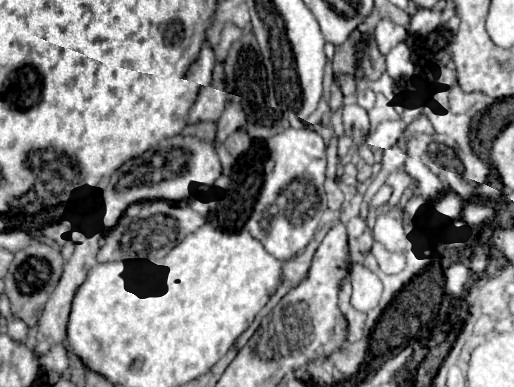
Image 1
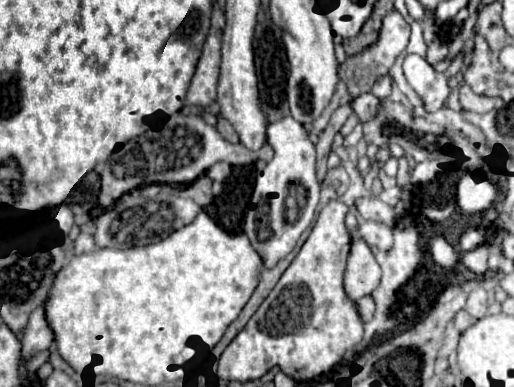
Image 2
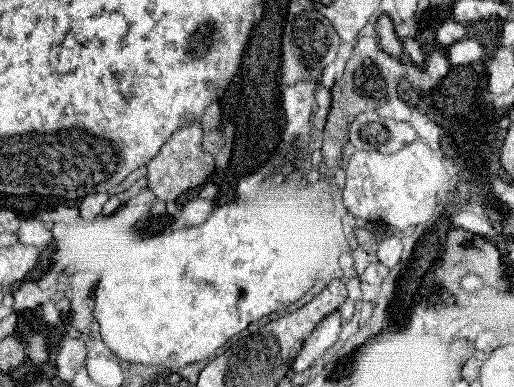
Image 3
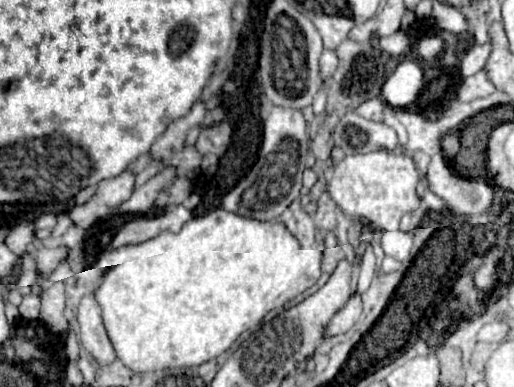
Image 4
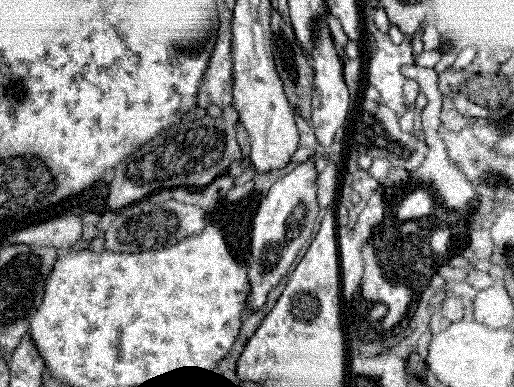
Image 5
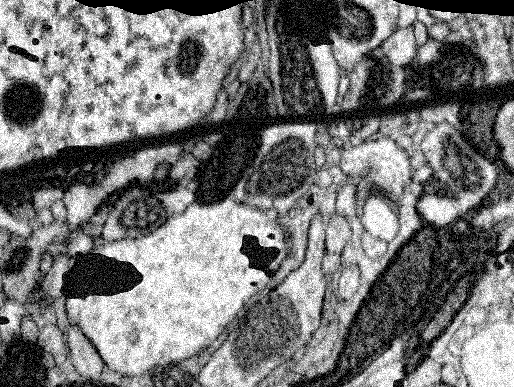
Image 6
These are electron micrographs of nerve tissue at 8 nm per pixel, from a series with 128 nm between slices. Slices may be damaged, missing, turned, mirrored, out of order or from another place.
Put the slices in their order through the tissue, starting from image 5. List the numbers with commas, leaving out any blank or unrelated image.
5, 2, 1, 6, 4, 3

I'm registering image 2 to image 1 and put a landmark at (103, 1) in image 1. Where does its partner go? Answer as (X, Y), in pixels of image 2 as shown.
(107, 13)

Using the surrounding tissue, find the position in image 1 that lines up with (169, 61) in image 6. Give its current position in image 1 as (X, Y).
(156, 39)

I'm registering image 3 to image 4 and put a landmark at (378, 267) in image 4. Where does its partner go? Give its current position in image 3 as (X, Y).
(366, 269)

